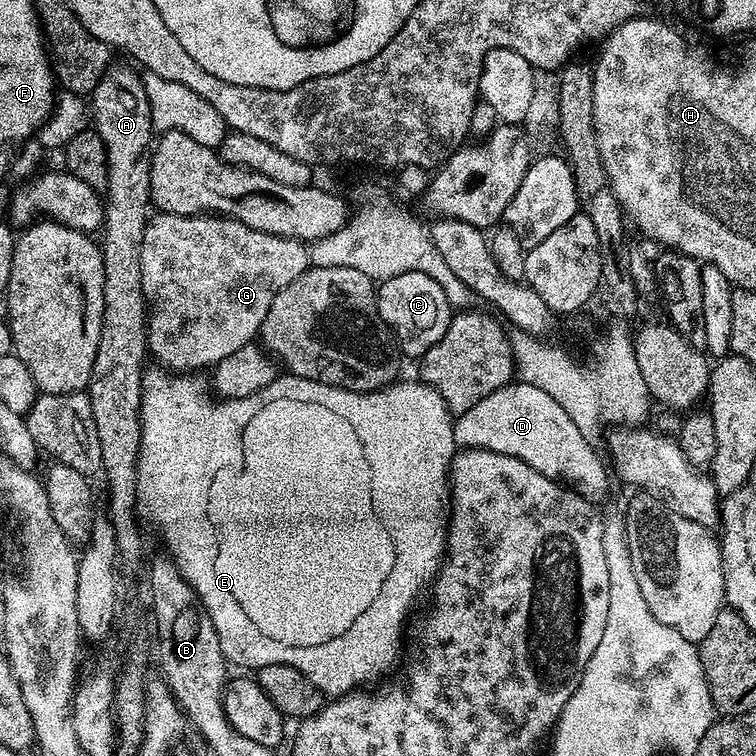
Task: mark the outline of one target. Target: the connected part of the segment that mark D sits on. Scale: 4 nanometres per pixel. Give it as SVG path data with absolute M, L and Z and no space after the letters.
M519 382L502 385L457 415L453 419L452 429L457 449L481 448L518 458L526 462L526 466L534 466L538 474L565 488L577 490L592 502L608 492L608 478L592 449L593 441L584 437L571 421L570 414L566 414L566 410L562 410L562 406L558 406L550 394L538 390L538 386Z

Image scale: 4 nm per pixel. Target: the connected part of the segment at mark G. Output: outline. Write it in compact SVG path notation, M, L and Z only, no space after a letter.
M157 211L142 234L142 290L146 308L146 348L157 365L176 374L211 369L234 350L253 343L278 290L286 290L310 266L310 252L301 241L250 230L229 216L172 216Z

